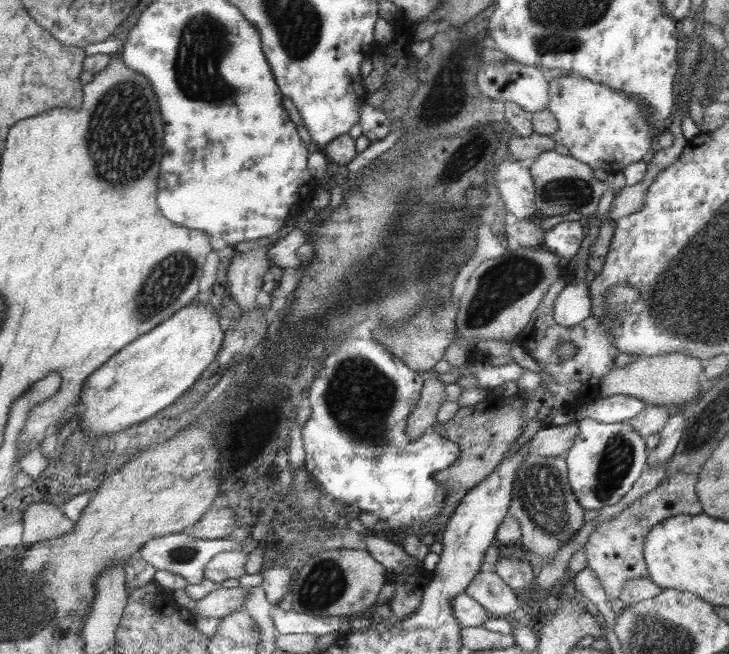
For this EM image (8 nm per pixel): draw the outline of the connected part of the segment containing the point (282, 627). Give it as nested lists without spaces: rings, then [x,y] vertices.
[[[279,607],[273,612],[272,624],[278,635],[309,634],[315,637],[323,634],[337,632],[339,629],[339,617],[311,617],[299,614],[291,609],[282,610]]]

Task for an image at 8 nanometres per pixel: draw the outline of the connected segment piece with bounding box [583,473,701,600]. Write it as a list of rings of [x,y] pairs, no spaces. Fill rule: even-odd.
[[[675,473],[669,477],[663,477],[657,488],[635,499],[606,522],[595,519],[598,510],[584,510],[583,523],[595,522],[595,527],[584,544],[586,566],[593,570],[593,574],[599,579],[608,598],[617,599],[623,591],[625,582],[631,579],[648,578],[649,571],[646,569],[646,561],[642,555],[645,551],[642,548],[646,534],[658,522],[679,514],[693,516],[701,512],[701,504],[697,502],[697,496],[695,496],[695,482],[697,482],[697,476],[689,473]]]

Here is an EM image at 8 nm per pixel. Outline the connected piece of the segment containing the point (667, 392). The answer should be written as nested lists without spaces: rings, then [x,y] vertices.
[[[669,353],[663,355],[647,356],[633,358],[623,367],[611,369],[609,373],[604,374],[598,382],[598,389],[601,396],[625,395],[639,399],[647,405],[665,405],[671,409],[681,408],[683,402],[688,402],[697,394],[699,382],[697,376],[703,372],[699,359],[683,353]]]

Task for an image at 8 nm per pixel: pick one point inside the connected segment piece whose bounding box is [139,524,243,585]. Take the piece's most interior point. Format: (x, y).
(180, 553)

